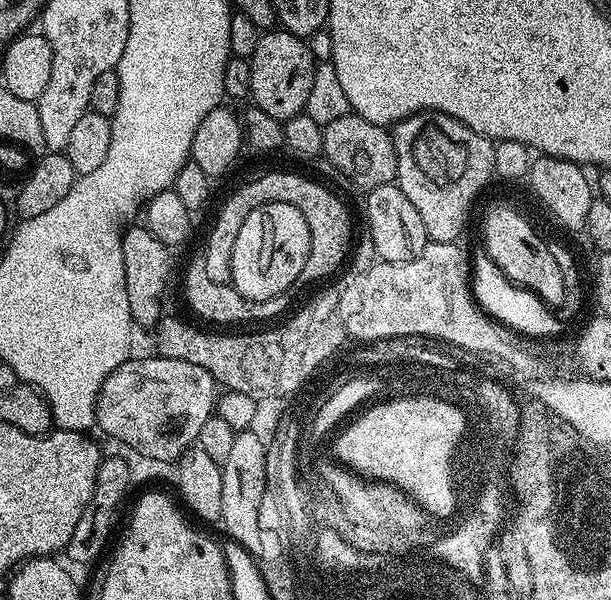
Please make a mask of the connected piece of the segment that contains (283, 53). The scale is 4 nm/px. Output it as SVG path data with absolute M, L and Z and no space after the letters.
M275 27L259 36L256 51L248 60L252 67L250 97L257 108L283 123L305 110L316 60L303 38Z

